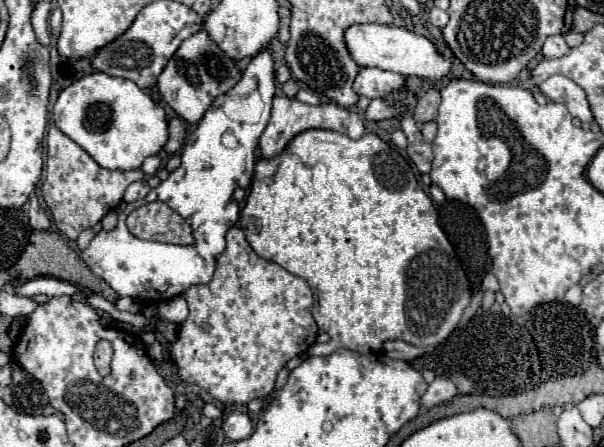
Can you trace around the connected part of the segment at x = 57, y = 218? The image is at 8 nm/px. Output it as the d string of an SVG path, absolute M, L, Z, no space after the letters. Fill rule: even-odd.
M55 125L47 131L47 173L43 181L43 199L51 211L53 223L57 229L69 237L77 239L83 229L95 227L109 211L117 209L123 199L125 189L133 181L145 179L141 169L131 171L109 171L97 165L89 153L85 153L77 143L73 143L65 133L61 133Z

